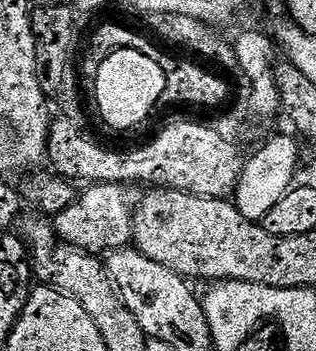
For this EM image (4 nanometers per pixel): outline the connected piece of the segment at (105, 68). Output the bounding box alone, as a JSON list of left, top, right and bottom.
[96,50,166,130]

